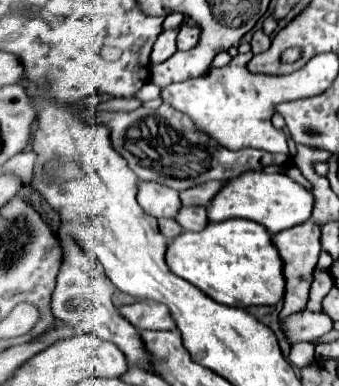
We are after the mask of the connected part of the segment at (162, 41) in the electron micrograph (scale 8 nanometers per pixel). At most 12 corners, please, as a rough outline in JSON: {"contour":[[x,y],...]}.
{"contour":[[175,32],[157,38],[151,62],[165,62],[175,54]]}

